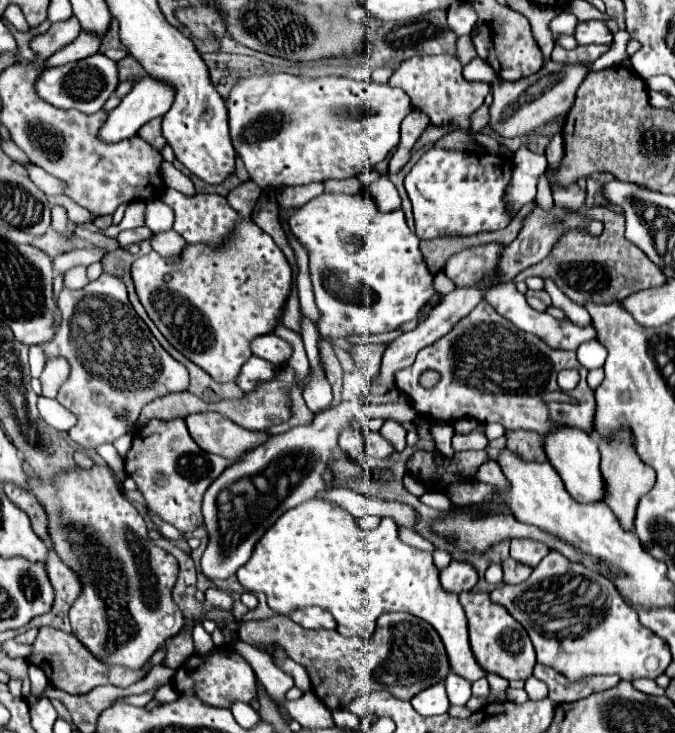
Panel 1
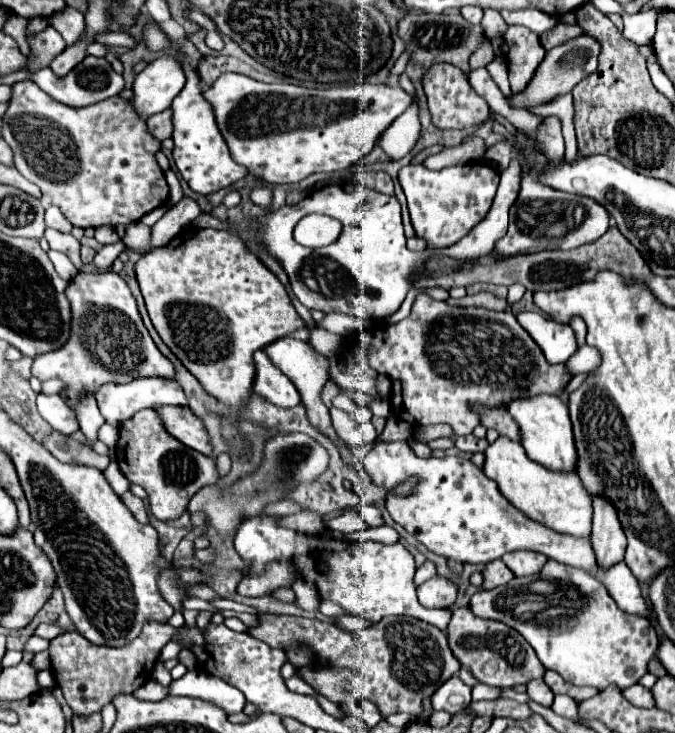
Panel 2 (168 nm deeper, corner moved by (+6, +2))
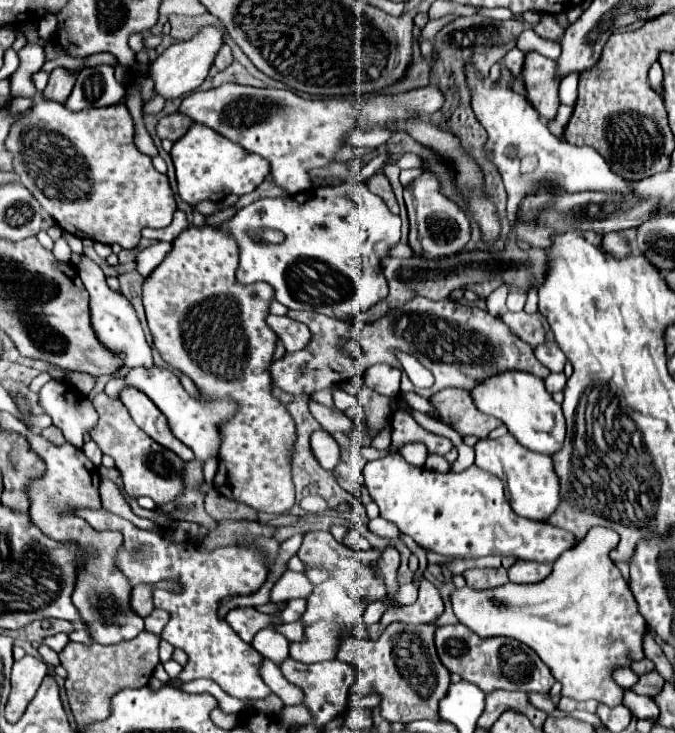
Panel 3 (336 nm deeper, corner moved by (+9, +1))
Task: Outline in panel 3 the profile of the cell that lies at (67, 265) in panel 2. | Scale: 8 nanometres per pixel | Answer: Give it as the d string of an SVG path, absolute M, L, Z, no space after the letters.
M63 237L55 241L53 253L55 253L55 257L57 257L59 261L65 261L65 263L67 263L67 261L71 259L71 247L69 247L69 243L67 243Z

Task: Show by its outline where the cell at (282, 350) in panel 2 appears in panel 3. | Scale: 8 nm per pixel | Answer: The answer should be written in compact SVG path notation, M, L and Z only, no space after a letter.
M315 431L311 435L311 451L317 459L317 463L331 471L339 463L339 445L327 431Z

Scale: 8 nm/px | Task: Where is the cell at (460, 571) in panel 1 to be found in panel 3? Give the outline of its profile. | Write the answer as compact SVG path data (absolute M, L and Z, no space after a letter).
M427 579L421 581L419 587L419 599L411 607L391 607L383 615L383 625L389 625L393 621L399 623L435 623L437 617L443 613L443 601L439 597L437 587L433 587Z

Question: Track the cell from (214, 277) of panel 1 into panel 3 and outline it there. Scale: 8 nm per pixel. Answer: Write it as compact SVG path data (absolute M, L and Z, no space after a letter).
M211 225L189 227L173 241L173 251L143 283L143 305L155 347L161 357L181 373L189 375L193 383L211 399L229 397L239 405L237 415L223 427L219 469L213 479L217 493L245 503L255 511L281 515L287 513L295 503L295 487L291 481L295 423L287 407L283 407L283 403L271 393L273 385L269 365L277 335L267 327L265 317L269 315L273 289L267 283L241 285L235 277L237 267L239 247L235 247L235 239L231 239L227 231L219 231L219 227Z

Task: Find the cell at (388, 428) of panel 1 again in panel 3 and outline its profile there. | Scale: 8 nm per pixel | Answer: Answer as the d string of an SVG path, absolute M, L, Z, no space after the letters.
M385 455L381 459L367 463L365 481L367 481L371 499L381 509L383 519L393 521L405 535L413 537L417 545L451 559L485 557L485 555L515 555L519 559L529 559L537 563L545 563L545 561L553 563L565 549L571 549L575 543L575 537L565 529L515 515L515 511L509 507L505 499L503 483L495 479L495 475L481 471L477 465L471 465L463 473L453 473L453 471L439 473L439 471L429 471L429 469L419 469L415 465L409 465L401 455Z

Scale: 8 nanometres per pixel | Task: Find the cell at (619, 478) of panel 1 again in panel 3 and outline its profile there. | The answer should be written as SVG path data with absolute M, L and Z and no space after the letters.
M593 527L583 543L575 549L565 551L555 563L551 575L533 585L517 585L507 583L495 589L475 591L471 587L455 589L451 593L453 613L479 637L511 637L527 647L531 647L543 663L549 665L553 677L563 685L561 695L571 697L575 701L595 699L607 707L615 707L623 703L623 689L611 679L611 671L615 667L627 667L631 661L643 659L643 635L645 635L645 619L637 611L637 603L629 591L627 581L621 571L609 559L609 551L619 543L619 535L605 527Z

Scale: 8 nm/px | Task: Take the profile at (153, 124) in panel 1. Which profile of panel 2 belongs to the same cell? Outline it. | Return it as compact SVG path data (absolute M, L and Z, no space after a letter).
M164 110L164 112L158 112L150 118L146 118L146 126L148 126L150 134L160 142L170 138L172 136L172 112Z

